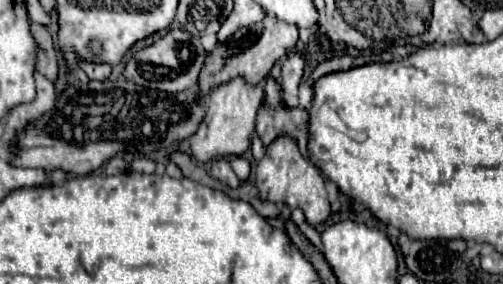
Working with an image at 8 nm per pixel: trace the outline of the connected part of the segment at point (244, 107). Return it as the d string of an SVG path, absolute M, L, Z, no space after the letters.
M274 65L270 73L258 84L248 84L244 78L236 76L228 80L226 84L216 86L210 96L206 96L208 112L204 122L200 124L198 132L190 138L190 148L192 154L198 162L208 162L218 156L240 156L248 150L250 146L250 136L254 132L254 120L256 120L256 110L262 102L264 96L264 86L268 78L279 79L281 72L280 65Z

